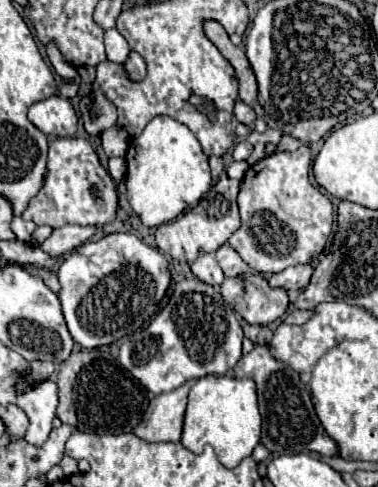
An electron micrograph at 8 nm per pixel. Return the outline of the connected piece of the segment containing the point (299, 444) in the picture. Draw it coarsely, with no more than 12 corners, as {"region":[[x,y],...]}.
{"region":[[255,346],[235,366],[253,378],[271,454],[337,456],[291,366]]}

